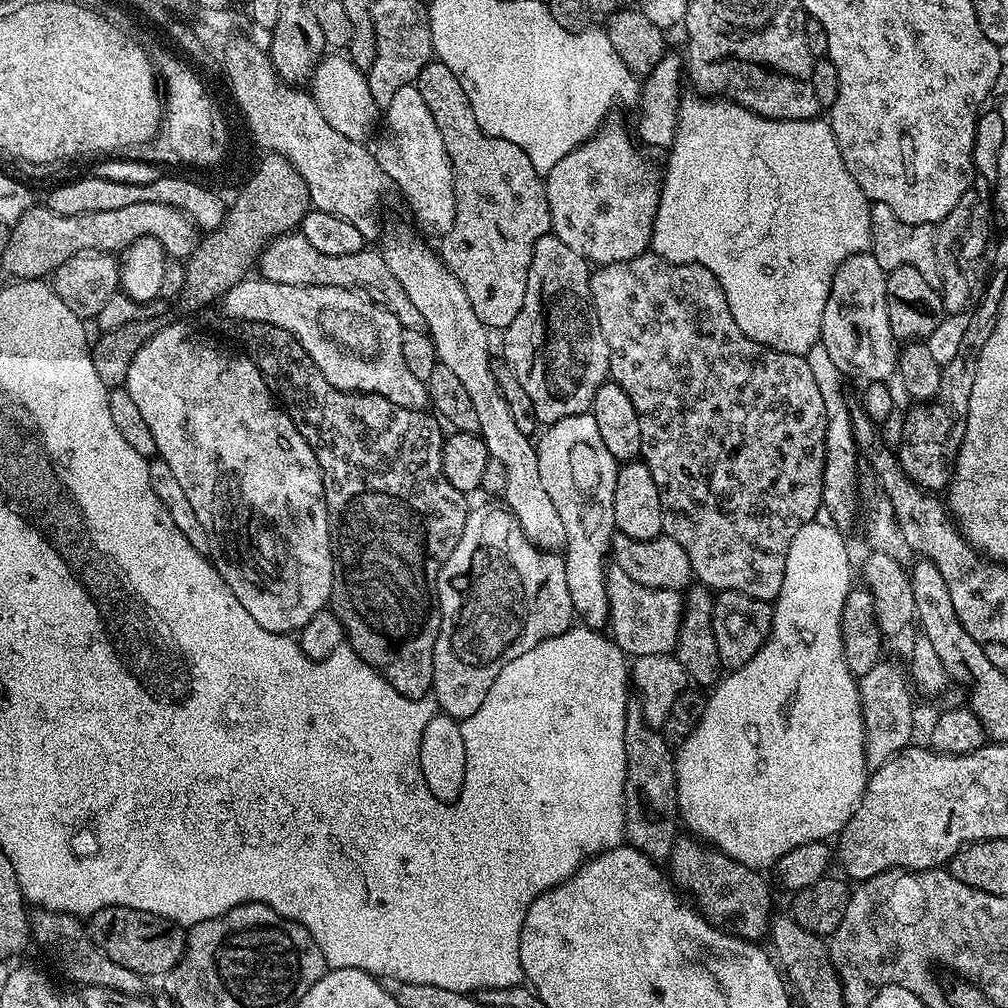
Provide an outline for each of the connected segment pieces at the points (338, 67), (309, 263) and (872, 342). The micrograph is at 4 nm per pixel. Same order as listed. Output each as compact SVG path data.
M325 55L313 68L310 95L315 98L315 104L321 111L322 118L326 119L326 122L344 138L367 143L372 132L374 131L374 134L377 131L380 122L380 109L372 98L367 75L354 67L352 61L345 55Z
M289 234L278 236L265 244L264 251L258 259L258 272L265 280L282 282L290 286L338 286L363 290L369 300L390 310L390 314L398 318L401 328L418 328L422 324L418 310L414 308L410 298L406 298L406 290L402 290L398 278L390 274L390 266L386 266L383 255L379 251L365 250L358 254L318 254L318 249L310 246L310 242L306 242L304 236Z
M871 251L859 252L842 262L834 274L832 289L826 302L826 310L822 314L819 341L824 343L831 361L838 366L845 377L857 376L861 382L891 381L897 375L896 357L898 341L890 330L890 314L888 313L888 295L886 294L886 273L871 254Z

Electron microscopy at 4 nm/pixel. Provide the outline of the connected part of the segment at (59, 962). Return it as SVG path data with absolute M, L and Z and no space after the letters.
M33 907L28 914L28 926L31 943L37 944L44 951L45 958L56 967L56 972L62 979L84 988L106 986L110 990L131 996L141 995L145 991L145 977L106 958L106 954L102 954L102 950L98 950L98 946L94 946L94 942L88 937L87 927L69 912L52 912L49 908Z

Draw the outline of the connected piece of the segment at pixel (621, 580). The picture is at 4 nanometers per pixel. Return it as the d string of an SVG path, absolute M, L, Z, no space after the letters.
M617 564L605 569L609 629L612 639L630 658L651 654L669 655L675 651L677 634L684 610L683 595L678 591L646 588L635 582Z

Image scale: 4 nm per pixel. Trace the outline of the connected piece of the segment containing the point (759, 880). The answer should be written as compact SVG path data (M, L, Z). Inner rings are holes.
M691 834L677 835L666 868L673 885L681 893L692 895L690 900L696 911L705 916L713 928L753 942L763 941L763 936L765 939L769 935L774 919L772 892L757 869L747 868Z

